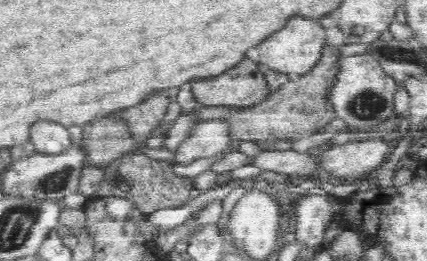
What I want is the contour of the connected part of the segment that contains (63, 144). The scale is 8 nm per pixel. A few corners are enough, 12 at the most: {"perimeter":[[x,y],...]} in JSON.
{"perimeter":[[37,119],[29,141],[37,153],[57,153],[71,144],[67,126]]}

